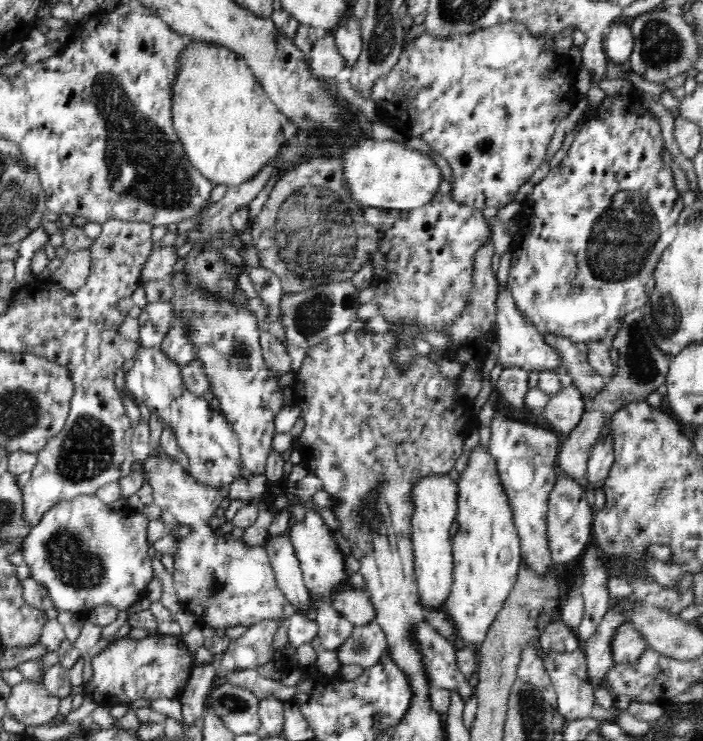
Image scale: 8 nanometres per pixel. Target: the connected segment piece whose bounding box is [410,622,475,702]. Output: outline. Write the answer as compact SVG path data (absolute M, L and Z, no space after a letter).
M416 624L410 639L423 661L432 689L457 690L464 702L474 694L475 688L470 686L468 679L458 669L455 646L445 640L430 624Z

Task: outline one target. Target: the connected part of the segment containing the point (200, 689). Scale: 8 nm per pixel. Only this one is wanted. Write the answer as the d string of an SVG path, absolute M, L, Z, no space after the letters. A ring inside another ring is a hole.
M208 662L206 666L194 667L184 690L178 696L181 702L184 725L194 725L203 714L205 699L217 672L217 663Z

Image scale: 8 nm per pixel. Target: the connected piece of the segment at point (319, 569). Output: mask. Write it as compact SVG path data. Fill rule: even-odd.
M312 498L310 500L302 506L305 510L304 519L300 522L292 521L287 531L303 570L303 583L308 595L312 599L318 599L320 603L332 603L333 597L345 589L362 590L366 593L369 586L366 585L364 576L360 572L348 574L344 570L343 553L332 539L332 530L322 521Z

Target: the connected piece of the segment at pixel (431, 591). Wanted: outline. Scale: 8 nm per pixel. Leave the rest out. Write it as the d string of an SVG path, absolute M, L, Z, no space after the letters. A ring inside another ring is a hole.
M428 473L411 488L411 541L419 605L428 609L442 609L453 584L453 550L450 528L458 512L458 485L448 473Z

